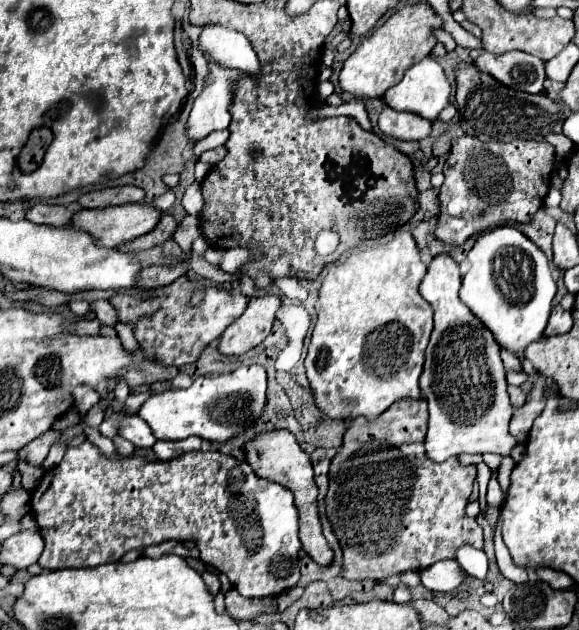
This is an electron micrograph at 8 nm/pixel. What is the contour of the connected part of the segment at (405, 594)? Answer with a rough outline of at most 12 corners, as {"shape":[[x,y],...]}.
{"shape":[[404,582],[394,590],[394,602],[412,602],[410,586]]}

